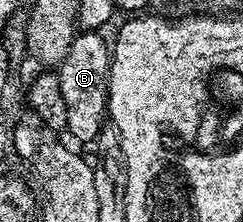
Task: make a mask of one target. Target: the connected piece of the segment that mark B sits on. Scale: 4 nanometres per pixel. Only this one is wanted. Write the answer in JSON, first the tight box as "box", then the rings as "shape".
{"box":[56,30,112,145],"shape":[[[83,30],[75,34],[64,61],[56,68],[60,93],[64,93],[64,109],[68,109],[66,131],[72,138],[79,139],[86,145],[93,144],[103,123],[108,119],[112,47],[100,36],[102,35],[97,30]]]}

